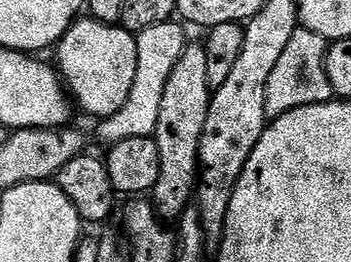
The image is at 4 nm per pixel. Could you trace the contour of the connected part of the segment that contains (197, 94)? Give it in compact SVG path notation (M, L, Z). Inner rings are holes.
M186 45L183 56L179 56L175 68L171 68L171 77L167 80L167 88L163 90L163 105L159 108L159 120L155 137L159 144L159 184L151 192L151 201L157 209L158 216L163 220L180 219L181 213L194 201L199 189L199 159L201 157L201 137L203 126L207 124L207 112L211 91L207 80L208 52L204 45Z

